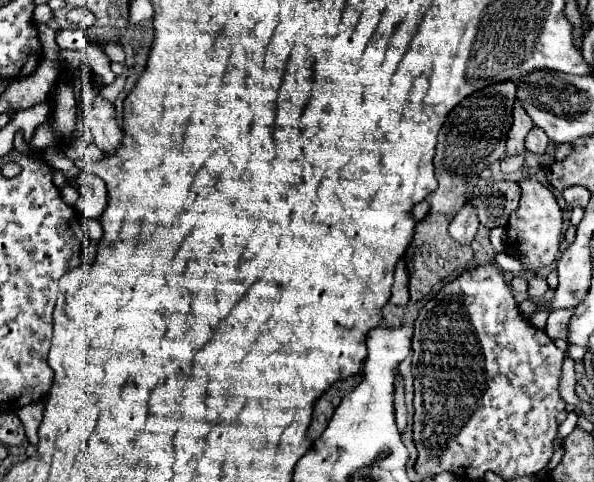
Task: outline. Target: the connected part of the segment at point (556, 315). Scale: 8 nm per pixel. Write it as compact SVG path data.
M554 310L548 316L548 324L546 324L546 334L556 340L562 338L566 340L566 322L570 320L570 310Z

